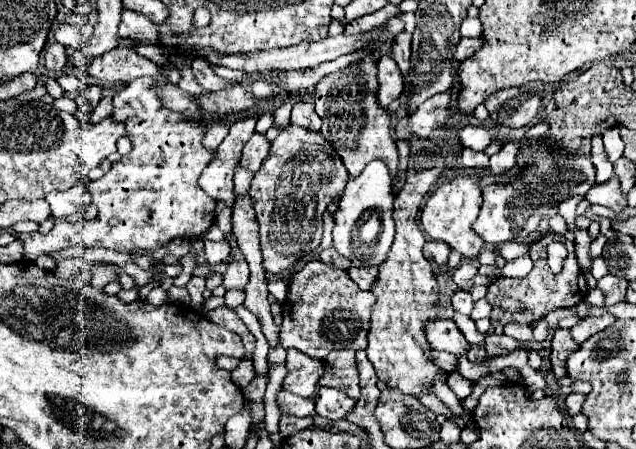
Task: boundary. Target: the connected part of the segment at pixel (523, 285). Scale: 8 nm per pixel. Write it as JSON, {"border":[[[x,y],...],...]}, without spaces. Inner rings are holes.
{"border":[[[551,233],[551,235],[545,235],[543,239],[539,239],[537,243],[531,243],[529,253],[531,259],[533,259],[533,263],[535,263],[535,267],[533,267],[533,271],[531,271],[527,277],[523,277],[523,279],[505,279],[505,277],[499,277],[499,279],[495,279],[495,281],[487,287],[487,297],[485,297],[485,299],[487,299],[487,301],[491,303],[491,307],[493,307],[493,311],[491,311],[491,315],[489,315],[493,327],[497,327],[497,325],[507,325],[507,323],[513,323],[513,321],[519,323],[519,325],[531,325],[531,323],[543,319],[545,315],[549,315],[551,311],[563,309],[563,307],[575,307],[577,303],[581,303],[581,301],[587,297],[587,291],[589,291],[589,289],[587,289],[583,271],[581,271],[581,267],[579,267],[579,263],[577,263],[577,257],[575,257],[575,245],[573,245],[571,241],[567,241],[563,235]],[[551,241],[563,241],[563,243],[567,245],[567,251],[569,251],[569,257],[565,259],[565,267],[563,267],[563,271],[557,273],[557,275],[553,275],[553,273],[549,271],[549,265],[547,265],[547,245],[549,245]],[[503,297],[515,297],[515,299],[519,299],[519,301],[525,305],[525,315],[503,313],[503,309],[501,309],[501,305],[499,305]]]}

